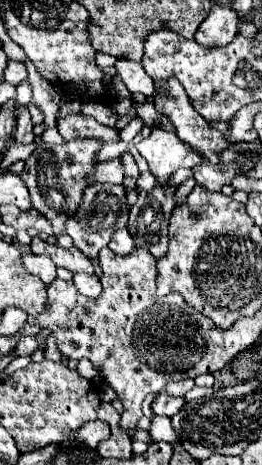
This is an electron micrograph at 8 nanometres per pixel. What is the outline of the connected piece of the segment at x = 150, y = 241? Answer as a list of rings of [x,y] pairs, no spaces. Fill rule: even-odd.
[[[156,186],[152,192],[140,192],[126,224],[136,248],[150,250],[154,258],[168,252],[168,222],[174,210],[174,192],[176,190],[170,186]]]

